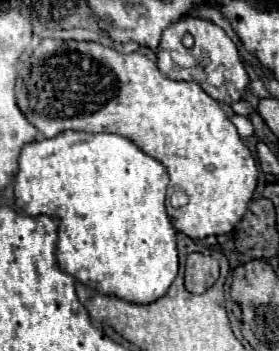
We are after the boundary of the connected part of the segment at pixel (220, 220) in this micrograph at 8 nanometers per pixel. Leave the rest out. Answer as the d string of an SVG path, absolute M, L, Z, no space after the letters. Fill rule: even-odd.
M42 39L30 59L26 59L18 71L16 101L26 119L44 137L54 137L66 129L116 133L130 139L146 155L160 161L170 173L165 201L167 214L174 229L190 239L230 233L248 209L258 183L256 161L240 139L232 121L222 111L221 104L206 95L196 81L172 81L164 77L156 63L142 53L118 53L116 49L90 41L56 43L54 39ZM172 197L188 197L188 203L174 208Z

